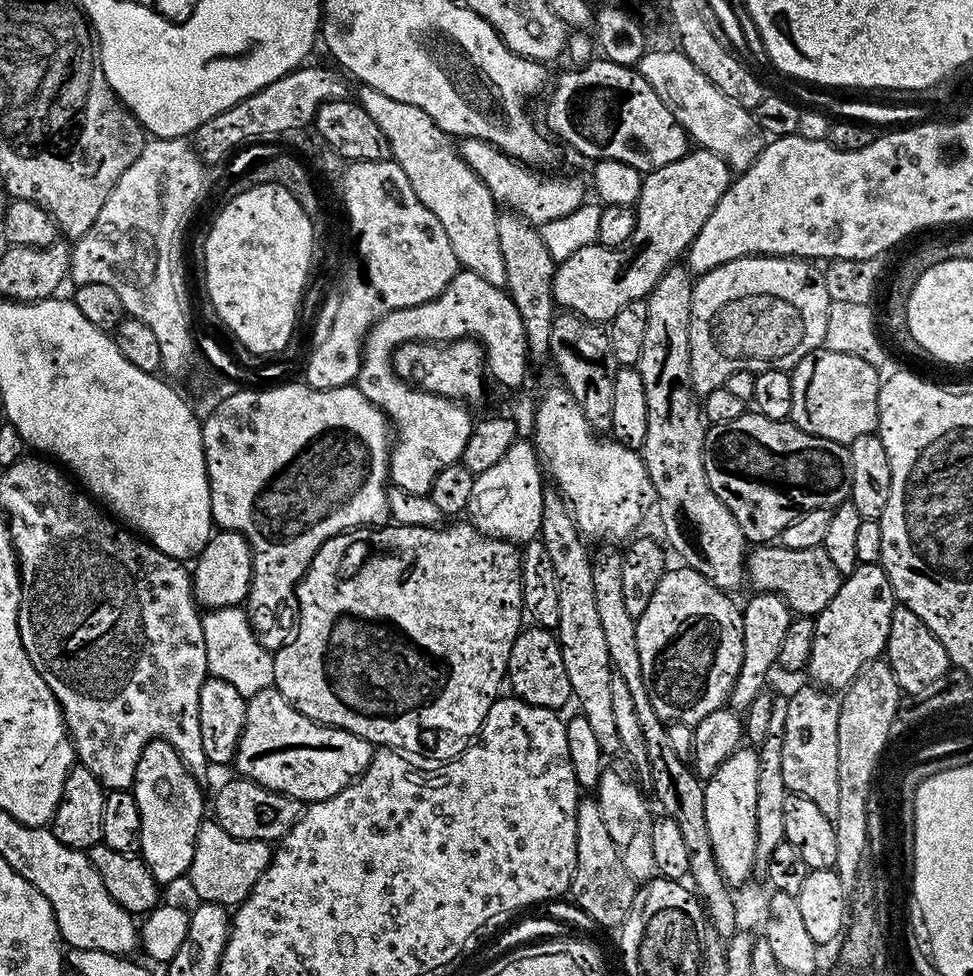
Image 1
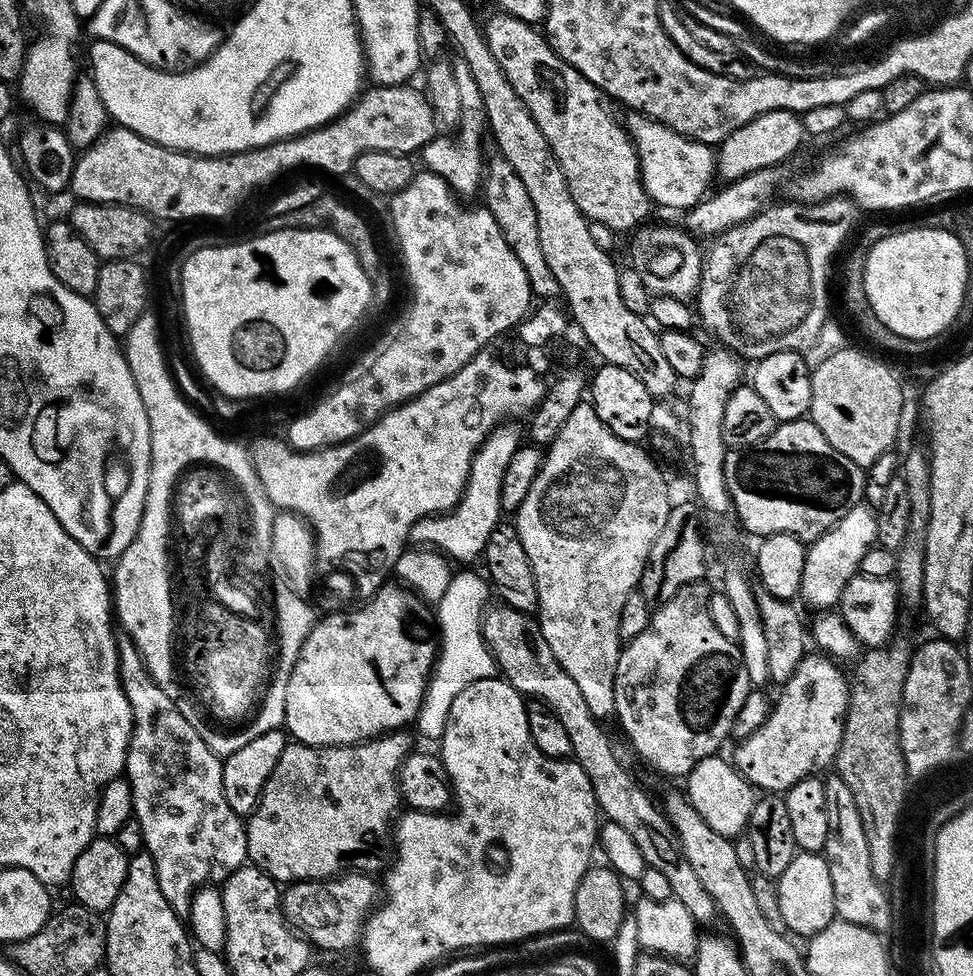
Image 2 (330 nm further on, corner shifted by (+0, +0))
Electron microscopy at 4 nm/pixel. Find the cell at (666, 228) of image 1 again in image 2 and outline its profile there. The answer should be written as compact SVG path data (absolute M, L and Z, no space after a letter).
M770 110L770 114L762 114L754 118L754 122L746 122L746 126L738 126L734 134L730 134L718 146L716 154L716 171L719 179L724 182L741 180L751 172L757 172L763 168L774 168L783 165L783 160L788 160L800 148L800 143L806 140L804 121L797 113L790 110Z

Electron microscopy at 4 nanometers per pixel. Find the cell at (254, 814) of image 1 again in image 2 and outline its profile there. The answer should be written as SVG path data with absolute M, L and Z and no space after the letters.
M397 730L386 732L383 736L376 737L375 740L366 740L362 744L337 744L335 746L302 744L299 742L285 743L282 758L278 758L278 766L274 766L274 770L262 790L260 801L256 803L256 809L246 820L244 833L248 847L248 860L263 870L267 876L272 877L273 880L284 886L296 884L299 880L331 880L333 876L342 876L346 872L376 874L376 871L378 871L377 873L379 873L389 863L390 849L394 844L390 829L402 808L398 777L404 757L414 748L411 738L407 736L408 734L407 731Z

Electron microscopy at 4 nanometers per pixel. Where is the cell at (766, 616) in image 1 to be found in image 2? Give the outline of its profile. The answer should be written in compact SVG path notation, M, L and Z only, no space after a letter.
M867 503L855 504L828 532L823 532L817 540L807 545L802 566L802 586L799 599L805 600L815 610L832 610L842 598L842 590L846 590L846 582L854 578L860 571L862 557L866 550L876 544L878 521Z

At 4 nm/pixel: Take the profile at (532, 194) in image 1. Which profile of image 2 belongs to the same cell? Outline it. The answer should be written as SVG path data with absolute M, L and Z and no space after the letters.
M496 10L493 13L493 16L488 21L485 19L482 24L484 37L490 46L490 54L498 58L498 66L502 66L510 86L518 90L518 98L526 102L526 110L530 110L534 122L538 122L538 130L546 134L546 142L550 142L566 174L566 182L570 186L570 194L578 210L592 224L610 226L617 234L628 231L631 233L648 220L648 211L653 211L654 205L644 189L640 177L640 156L627 127L612 117L612 112L608 109L609 101L604 93L594 86L594 82L578 74L574 66L560 59L560 55L548 44L543 31L537 30L517 16L511 16L509 12Z

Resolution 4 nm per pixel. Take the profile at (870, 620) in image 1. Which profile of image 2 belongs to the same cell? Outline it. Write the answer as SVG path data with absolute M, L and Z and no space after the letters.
M824 654L812 655L805 655L798 670L794 670L794 674L779 689L780 697L771 705L764 725L754 730L754 734L750 734L745 740L739 741L732 756L730 755L731 763L736 765L736 769L748 779L749 784L768 794L783 793L794 786L794 782L819 773L819 768L824 768L827 764L829 767L835 761L842 742L844 719L848 713L849 677L835 659Z

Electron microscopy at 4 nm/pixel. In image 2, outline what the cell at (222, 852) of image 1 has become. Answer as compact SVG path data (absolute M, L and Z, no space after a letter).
M346 872L331 880L299 880L282 892L284 919L289 928L299 932L313 949L344 952L357 947L364 923L372 915L382 896L382 888L367 872Z

